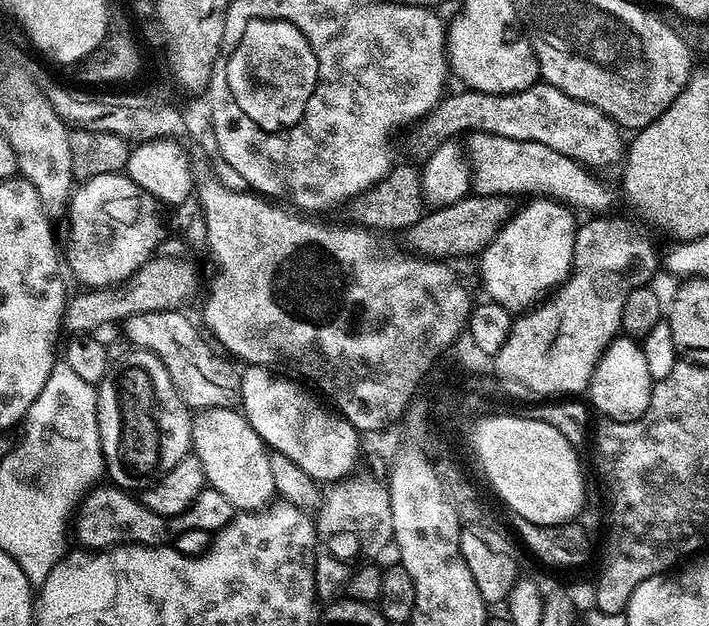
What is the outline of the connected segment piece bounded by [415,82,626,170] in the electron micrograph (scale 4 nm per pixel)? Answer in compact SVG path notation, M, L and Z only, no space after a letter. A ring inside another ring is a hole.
M538 82L526 90L508 92L504 96L475 90L460 90L457 96L445 95L415 128L416 144L424 154L451 141L458 132L489 132L502 138L542 142L542 146L566 154L566 158L577 160L589 170L600 170L596 168L604 168L607 164L619 165L626 152L626 140L620 137L622 129L619 124L602 114L602 110L578 98L570 98L570 94L547 82Z

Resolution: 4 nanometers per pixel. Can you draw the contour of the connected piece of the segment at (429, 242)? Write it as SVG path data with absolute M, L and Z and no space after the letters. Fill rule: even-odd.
M468 194L464 199L445 208L425 211L419 222L407 229L408 244L411 251L420 258L433 261L451 261L451 256L472 256L484 251L488 243L500 233L508 217L513 215L514 207L507 195L478 196Z

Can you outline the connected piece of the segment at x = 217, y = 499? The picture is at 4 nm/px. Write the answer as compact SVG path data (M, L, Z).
M107 486L108 488L93 487L92 491L80 501L78 511L74 516L74 536L81 540L83 547L88 550L103 550L117 544L146 544L160 546L168 536L168 524L172 524L173 533L197 528L215 534L232 521L238 510L218 490L205 486L198 494L196 501L180 516L173 516L171 520L166 516L159 516L141 504L135 495L129 494L123 488Z

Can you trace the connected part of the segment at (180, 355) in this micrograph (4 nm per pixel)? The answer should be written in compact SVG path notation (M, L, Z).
M173 310L143 312L137 316L130 316L123 321L122 328L125 332L123 335L129 345L146 352L153 352L160 359L162 366L166 366L178 394L189 409L236 408L241 403L240 372L236 370L232 372L231 359L223 355L215 356L212 353L213 345L206 339L205 333L199 327L196 329L182 313L183 311Z

